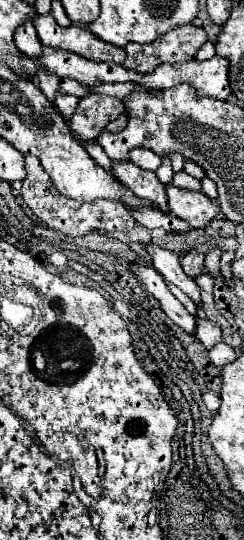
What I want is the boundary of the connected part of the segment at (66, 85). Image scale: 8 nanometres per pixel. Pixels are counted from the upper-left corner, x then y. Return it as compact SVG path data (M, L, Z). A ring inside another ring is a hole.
M61 80L61 84L59 84L59 92L61 94L73 94L73 96L79 96L79 98L83 98L83 96L87 96L87 90L89 90L89 86L85 86L85 84L81 84L81 82L75 82L75 80Z

